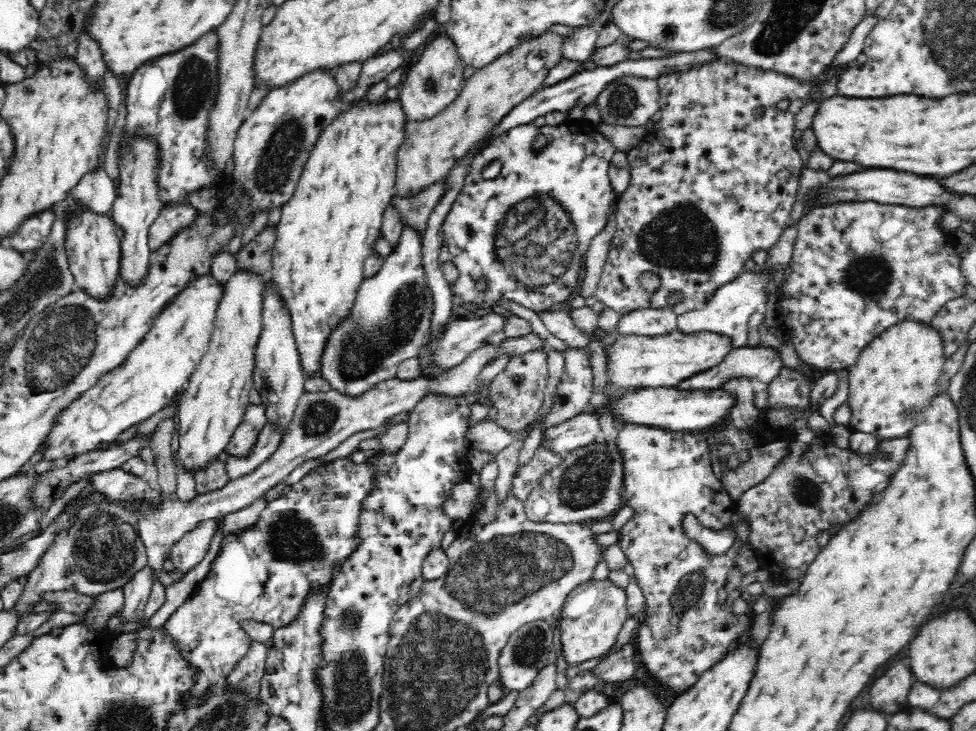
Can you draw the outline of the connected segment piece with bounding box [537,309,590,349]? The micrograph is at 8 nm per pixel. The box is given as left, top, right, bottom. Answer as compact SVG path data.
M553 309L538 311L537 315L549 332L556 338L563 340L567 346L579 346L579 348L583 346L587 349L589 337L574 324L568 311Z

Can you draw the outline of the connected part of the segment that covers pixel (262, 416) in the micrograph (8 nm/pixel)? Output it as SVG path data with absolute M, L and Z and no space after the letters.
M249 404L241 424L236 428L231 442L226 448L229 456L246 458L254 450L256 440L267 422L264 404Z

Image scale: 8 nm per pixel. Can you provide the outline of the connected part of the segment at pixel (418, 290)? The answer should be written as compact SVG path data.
M403 226L398 246L385 258L384 264L374 276L365 278L360 283L352 310L348 312L346 318L336 322L336 326L332 328L324 342L319 370L332 389L346 395L359 396L380 382L397 378L400 364L408 358L417 356L426 342L432 316L432 291L425 280L420 235L416 229Z

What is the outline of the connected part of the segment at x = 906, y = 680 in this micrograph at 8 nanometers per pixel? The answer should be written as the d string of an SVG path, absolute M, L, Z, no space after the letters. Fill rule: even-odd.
M894 662L870 690L872 706L890 714L898 713L912 688L912 672L906 664Z

